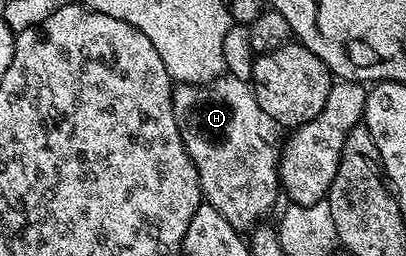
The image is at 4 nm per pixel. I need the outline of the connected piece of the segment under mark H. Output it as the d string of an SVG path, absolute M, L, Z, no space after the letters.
M230 75L216 77L214 81L209 81L205 85L184 85L182 83L176 84L171 90L171 102L173 103L173 111L175 117L179 122L179 130L181 131L181 139L185 143L185 151L193 159L193 163L199 172L199 182L203 188L203 199L208 205L218 211L227 222L235 229L240 231L251 231L264 220L263 217L275 205L275 200L281 197L281 186L279 184L279 166L277 164L277 149L267 142L267 137L263 134L263 125L265 126L265 118L259 104L255 98L254 88L248 83L241 82L240 79L235 79Z

